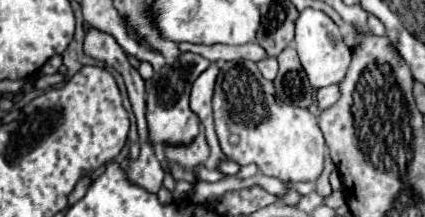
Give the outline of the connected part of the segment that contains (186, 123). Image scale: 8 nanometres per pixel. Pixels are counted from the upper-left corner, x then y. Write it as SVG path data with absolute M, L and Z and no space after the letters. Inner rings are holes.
M182 53L174 65L164 65L158 73L152 77L152 85L146 89L146 121L148 121L148 135L152 145L190 145L198 137L198 115L188 107L190 87L192 81L210 65L208 59L196 55L196 53Z

